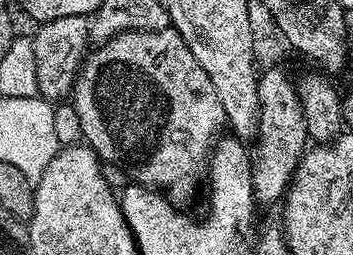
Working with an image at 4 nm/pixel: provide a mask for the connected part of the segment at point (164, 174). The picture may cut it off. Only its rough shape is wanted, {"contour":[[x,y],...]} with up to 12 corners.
{"contour":[[170,27],[117,33],[71,94],[136,184],[202,184],[227,122]]}

